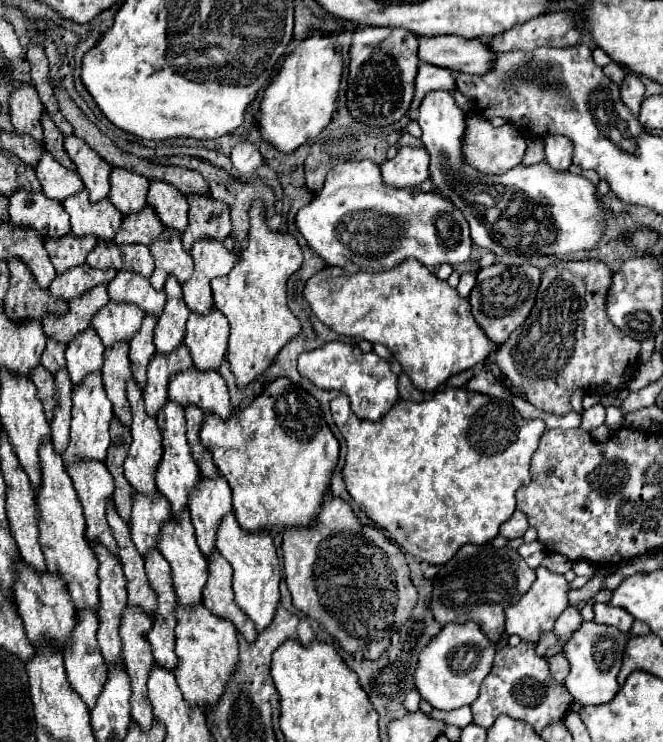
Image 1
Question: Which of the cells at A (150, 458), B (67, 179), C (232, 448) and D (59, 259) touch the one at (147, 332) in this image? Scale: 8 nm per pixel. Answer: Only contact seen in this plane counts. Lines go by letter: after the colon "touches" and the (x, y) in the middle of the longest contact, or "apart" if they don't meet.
A: touches (137, 381)
B: apart
C: apart
D: apart

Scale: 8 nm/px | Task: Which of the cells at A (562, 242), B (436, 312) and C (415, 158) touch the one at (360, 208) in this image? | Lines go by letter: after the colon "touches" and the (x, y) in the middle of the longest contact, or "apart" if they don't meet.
A: touches (462, 213)
B: touches (382, 270)
C: touches (390, 184)

